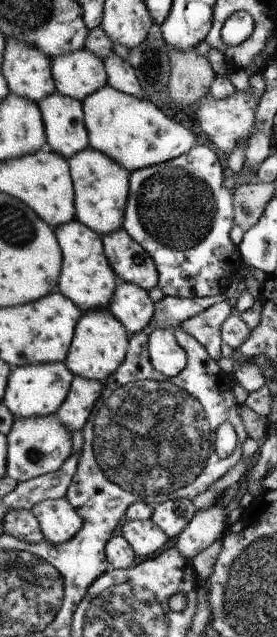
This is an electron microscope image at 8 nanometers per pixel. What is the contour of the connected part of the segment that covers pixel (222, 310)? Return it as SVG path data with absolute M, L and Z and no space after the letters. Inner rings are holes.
M219 302L194 315L191 319L183 321L180 326L194 338L197 338L197 341L200 341L201 345L204 345L208 350L208 354L219 363L222 358L220 331L223 322L234 311L232 302Z

